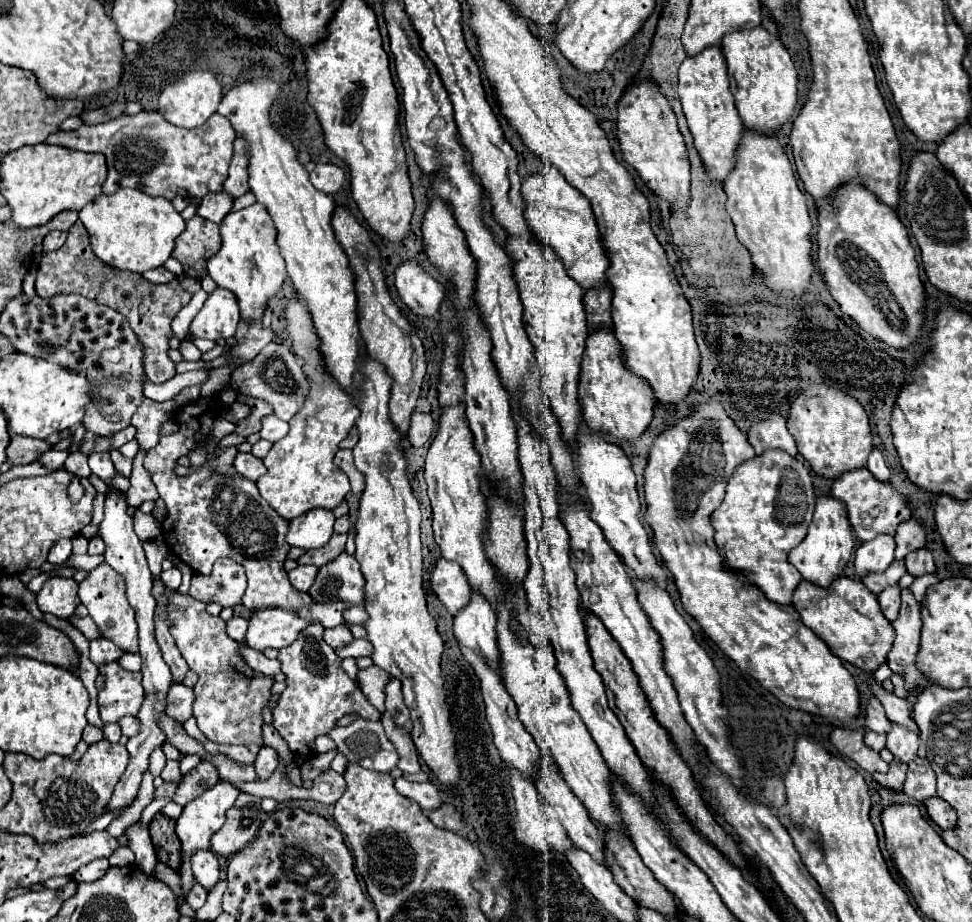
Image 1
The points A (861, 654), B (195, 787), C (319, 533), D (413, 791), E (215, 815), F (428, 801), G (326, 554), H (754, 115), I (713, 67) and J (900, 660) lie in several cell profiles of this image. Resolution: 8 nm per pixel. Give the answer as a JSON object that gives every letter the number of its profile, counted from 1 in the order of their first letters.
{"A":1,"B":2,"C":3,"D":4,"E":5,"F":4,"G":6,"H":7,"I":8,"J":9}

